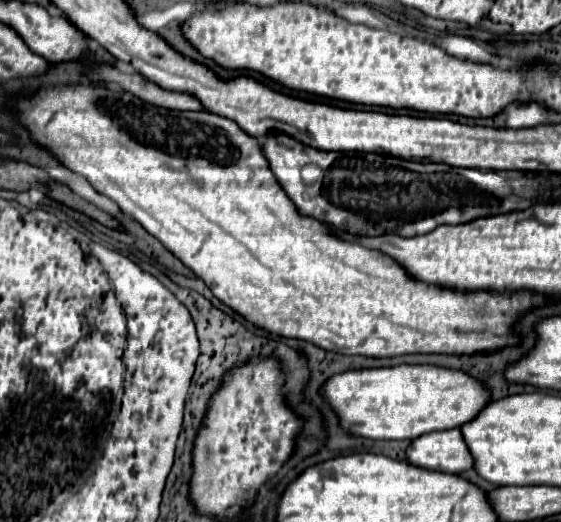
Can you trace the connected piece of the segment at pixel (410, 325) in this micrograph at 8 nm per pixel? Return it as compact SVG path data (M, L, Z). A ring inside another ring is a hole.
M88 85L50 87L46 91L34 93L30 99L20 99L16 107L20 109L20 121L30 129L32 137L38 143L50 147L54 155L68 169L72 169L78 175L84 175L100 195L110 197L112 201L118 203L118 207L126 215L132 215L170 253L174 253L186 267L190 267L208 285L214 297L218 297L224 305L228 305L230 309L240 313L244 319L248 319L252 325L268 333L302 339L316 347L322 347L332 353L342 353L342 355L366 355L366 357L396 357L396 355L408 355L408 353L450 353L450 355L458 353L460 355L460 353L492 351L492 349L516 343L516 337L512 337L510 333L510 325L528 307L536 307L544 303L544 295L526 293L526 291L522 293L490 293L490 291L460 293L460 291L450 291L450 289L438 289L432 285L420 285L420 281L410 281L410 277L406 277L406 273L402 273L402 269L398 269L394 261L390 261L388 257L382 257L382 253L374 253L372 249L362 249L360 245L346 245L346 241L338 241L338 237L330 237L330 233L326 233L324 223L298 213L296 205L292 203L292 199L286 195L286 191L280 187L270 167L266 165L266 157L262 155L258 139L250 137L234 121L224 119L220 115L208 113L208 111L160 109L160 107L144 103L142 99L114 85L110 87L88 87Z

